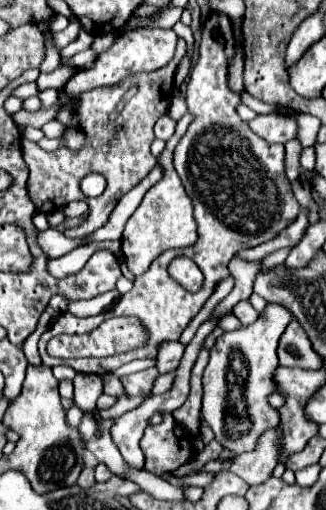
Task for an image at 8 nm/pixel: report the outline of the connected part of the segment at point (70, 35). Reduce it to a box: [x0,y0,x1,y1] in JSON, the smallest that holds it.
[53,18,80,48]

